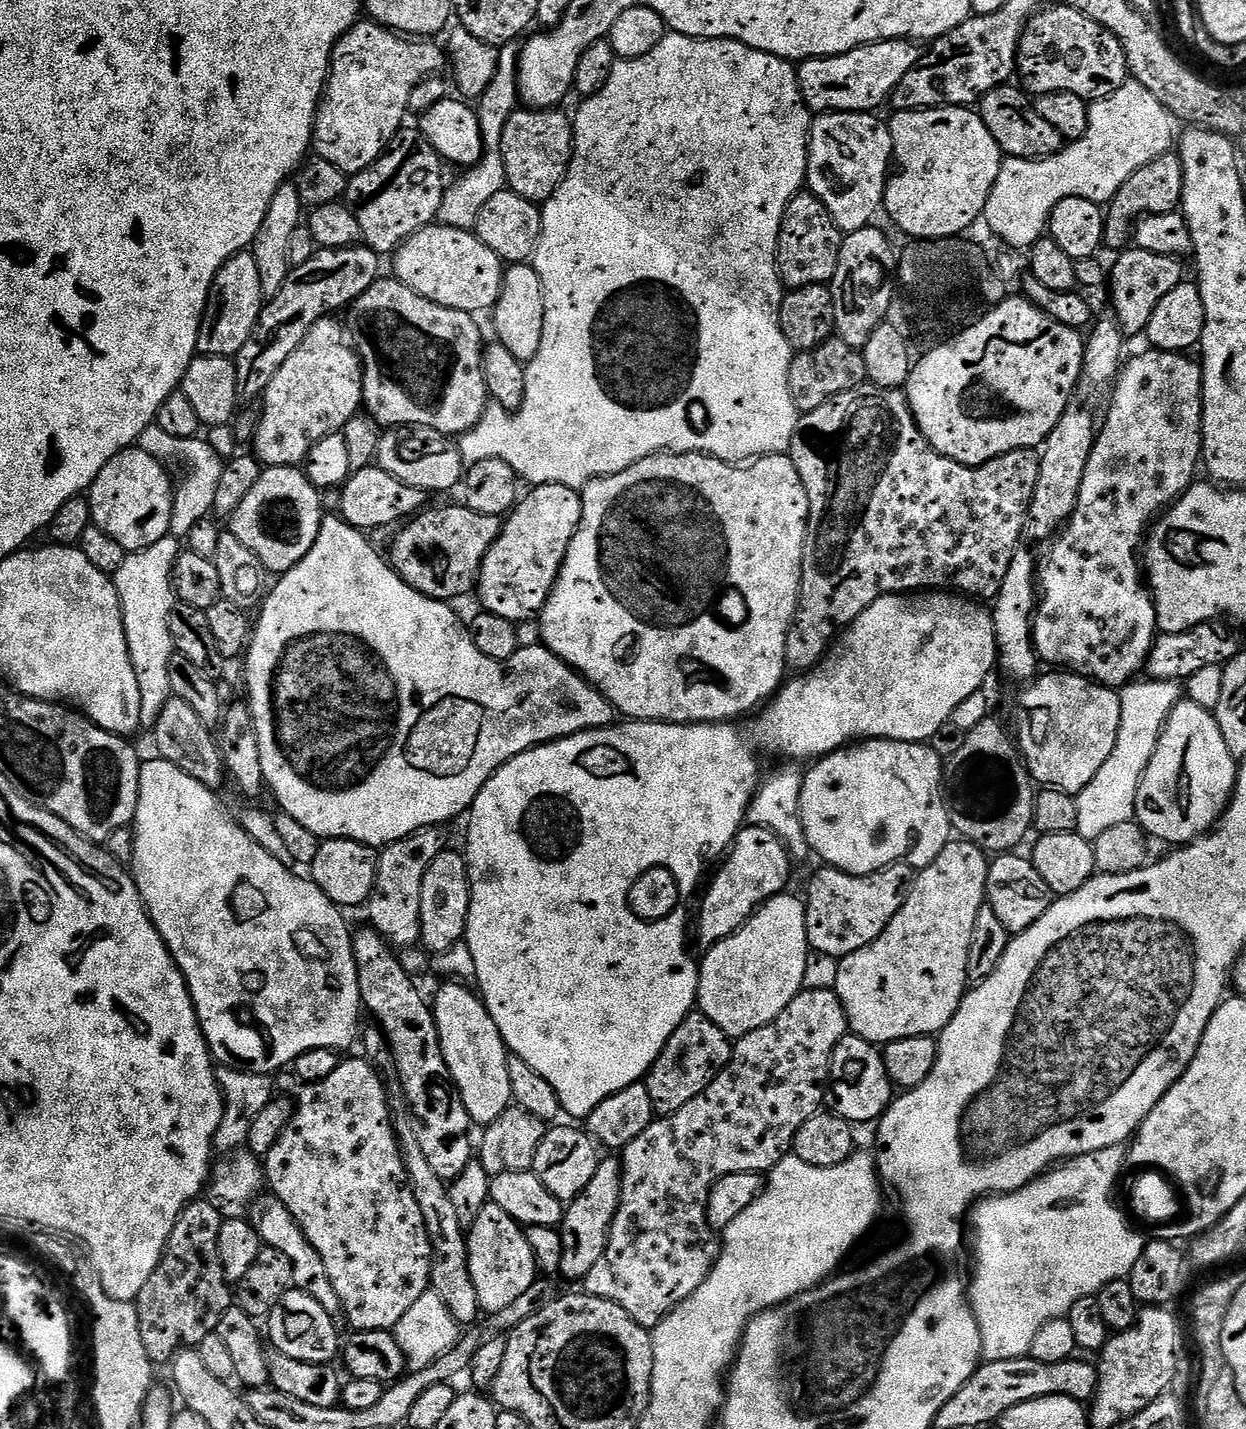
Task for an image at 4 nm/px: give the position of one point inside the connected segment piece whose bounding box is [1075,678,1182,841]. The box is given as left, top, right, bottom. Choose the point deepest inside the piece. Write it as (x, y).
(1110, 800)

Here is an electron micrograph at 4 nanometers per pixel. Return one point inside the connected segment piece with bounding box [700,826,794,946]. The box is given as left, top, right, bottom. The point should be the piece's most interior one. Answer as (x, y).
(758, 868)

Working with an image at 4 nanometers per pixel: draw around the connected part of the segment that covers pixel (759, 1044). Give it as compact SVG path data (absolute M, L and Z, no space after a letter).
M804 988L793 998L790 1006L786 1006L786 1010L782 1010L782 1014L778 1014L778 1018L774 1022L739 1037L733 1043L732 1061L718 1074L718 1078L714 1078L714 1082L710 1082L710 1086L706 1086L706 1090L702 1090L702 1094L698 1094L698 1098L690 1098L690 1102L686 1102L686 1106L682 1106L682 1110L653 1119L649 1128L642 1130L642 1134L638 1134L638 1138L634 1138L634 1142L630 1142L622 1149L622 1155L619 1157L620 1173L622 1174L620 1205L612 1219L606 1247L594 1260L594 1276L596 1272L596 1280L600 1283L601 1288L599 1291L605 1300L613 1300L616 1304L626 1305L628 1311L633 1314L639 1313L639 1308L648 1300L650 1311L661 1311L660 1313L667 1314L686 1298L690 1298L690 1294L694 1294L694 1290L698 1290L698 1286L702 1286L702 1282L706 1282L706 1278L712 1273L712 1265L716 1263L716 1258L720 1255L722 1247L717 1233L712 1231L706 1218L706 1202L710 1190L726 1174L742 1174L743 1172L767 1174L772 1171L776 1163L792 1152L792 1143L798 1130L802 1130L802 1124L821 1111L822 1105L825 1103L828 1075L832 1069L832 1055L838 1042L842 1042L842 1038L849 1035L849 1032L848 1019L836 991L831 988Z

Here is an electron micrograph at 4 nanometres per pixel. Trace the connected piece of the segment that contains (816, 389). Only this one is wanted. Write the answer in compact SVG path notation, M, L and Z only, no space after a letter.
M838 338L822 342L805 352L796 352L790 362L790 394L794 398L794 406L801 414L818 410L818 406L826 406L826 402L838 394L865 387L867 378L863 351L846 346L846 342Z

